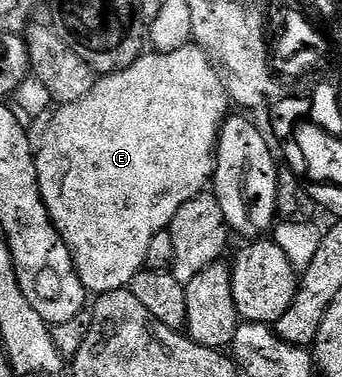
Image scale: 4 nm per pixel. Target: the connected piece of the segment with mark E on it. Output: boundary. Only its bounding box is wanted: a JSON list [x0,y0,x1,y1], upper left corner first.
[35,43,231,295]

